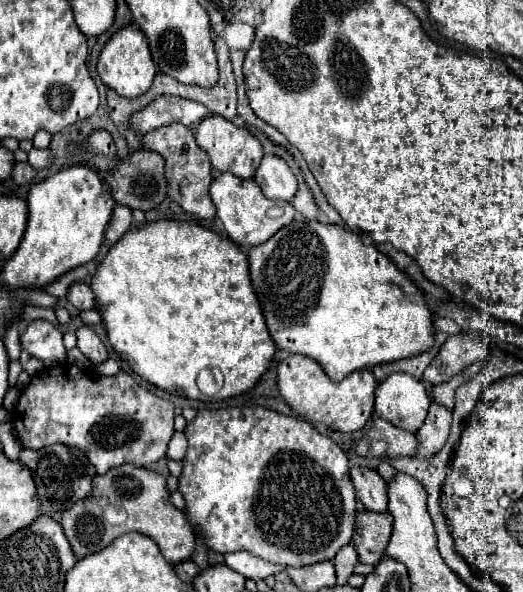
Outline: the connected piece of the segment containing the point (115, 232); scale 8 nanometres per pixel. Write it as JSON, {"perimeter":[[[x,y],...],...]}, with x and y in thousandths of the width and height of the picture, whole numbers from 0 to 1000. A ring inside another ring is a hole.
{"perimeter":[[[224,345],[220,355],[216,355],[216,372],[205,385],[205,399],[201,399],[201,419],[212,416],[216,409],[224,409],[247,385],[254,382],[254,368],[250,368],[250,351],[247,348],[235,348],[235,345]]]}

